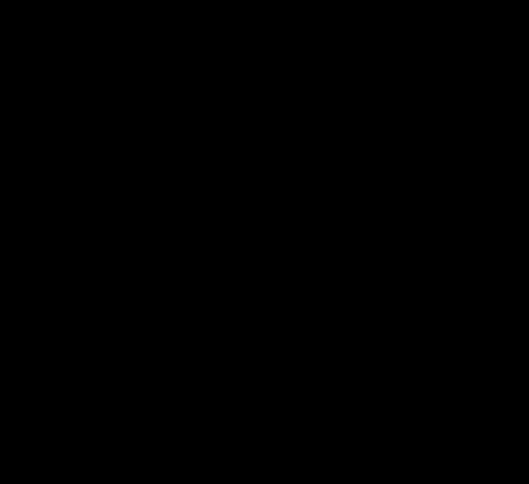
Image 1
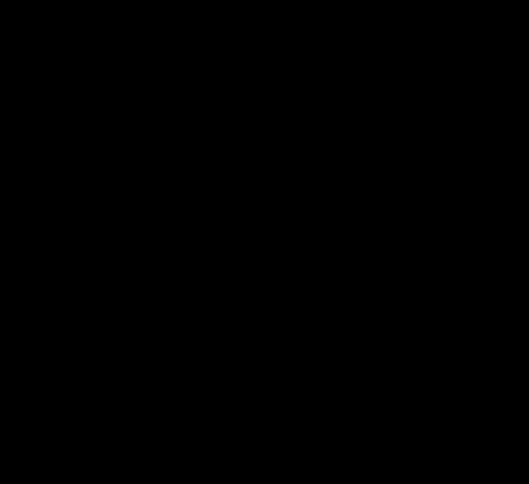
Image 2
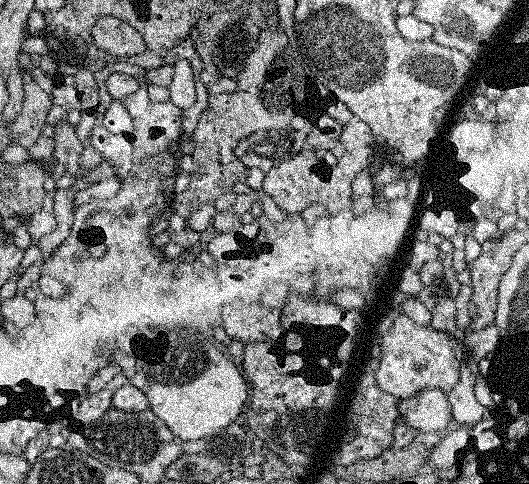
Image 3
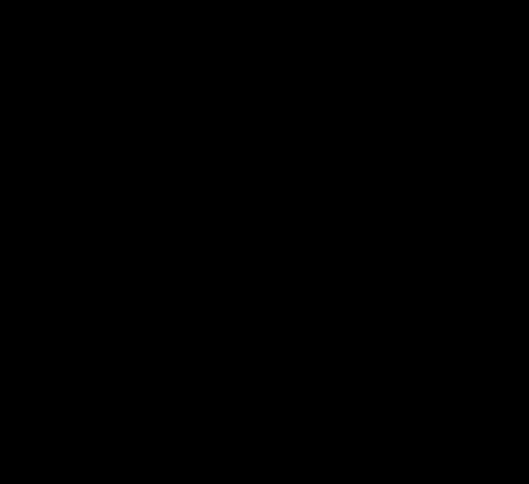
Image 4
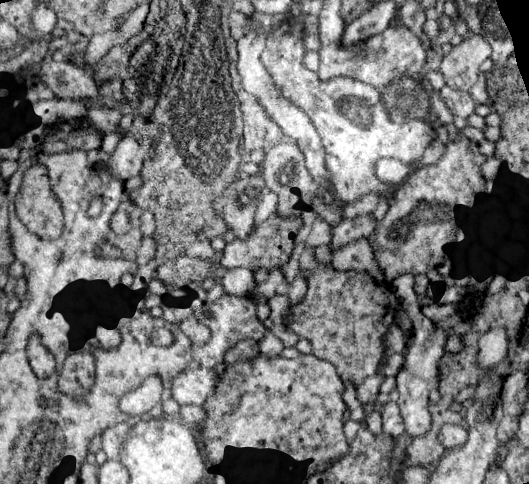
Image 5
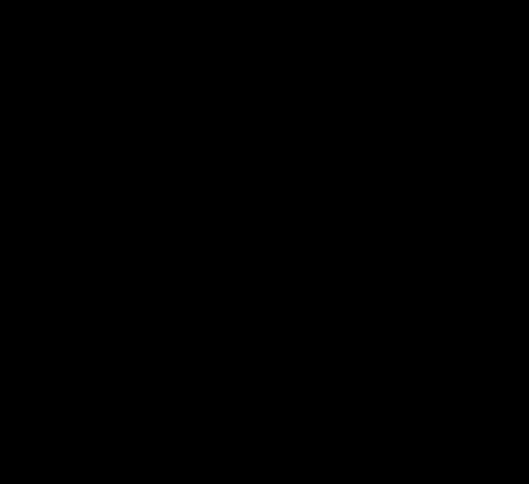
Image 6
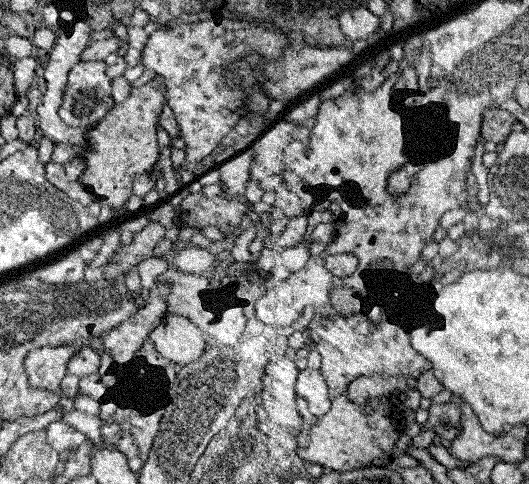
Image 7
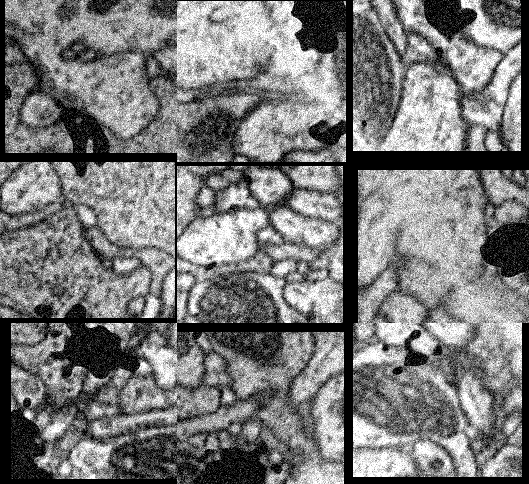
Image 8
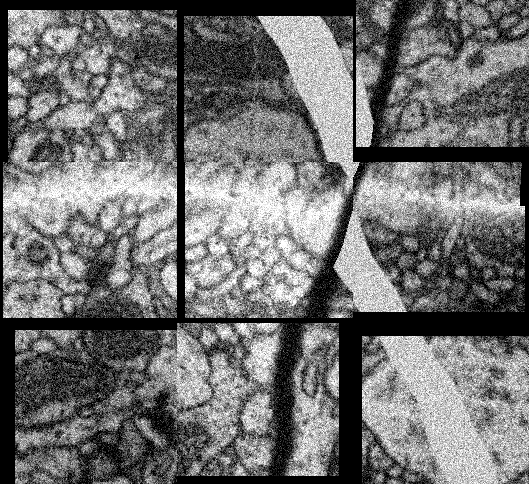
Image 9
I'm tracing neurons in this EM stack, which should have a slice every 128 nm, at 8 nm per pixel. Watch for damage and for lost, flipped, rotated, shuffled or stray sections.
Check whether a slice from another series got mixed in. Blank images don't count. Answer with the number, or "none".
8

